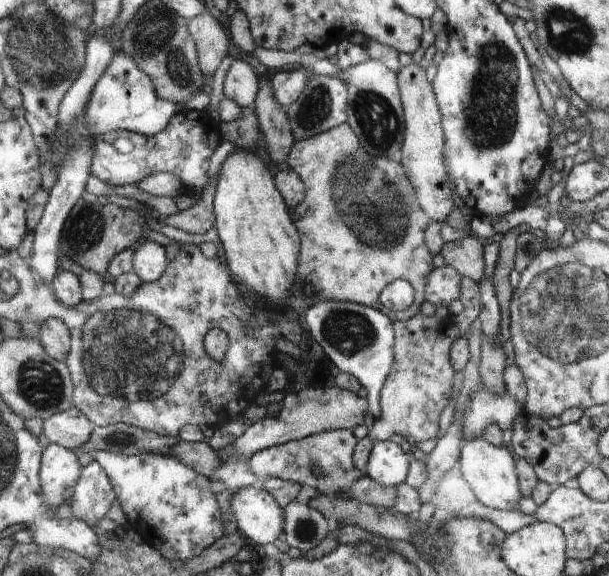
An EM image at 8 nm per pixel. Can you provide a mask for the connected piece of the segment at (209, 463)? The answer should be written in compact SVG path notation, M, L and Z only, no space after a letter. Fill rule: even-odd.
M180 440L175 447L171 457L177 457L184 465L191 466L197 473L204 477L211 477L211 473L220 467L221 457L219 452L213 450L207 443L188 443Z

